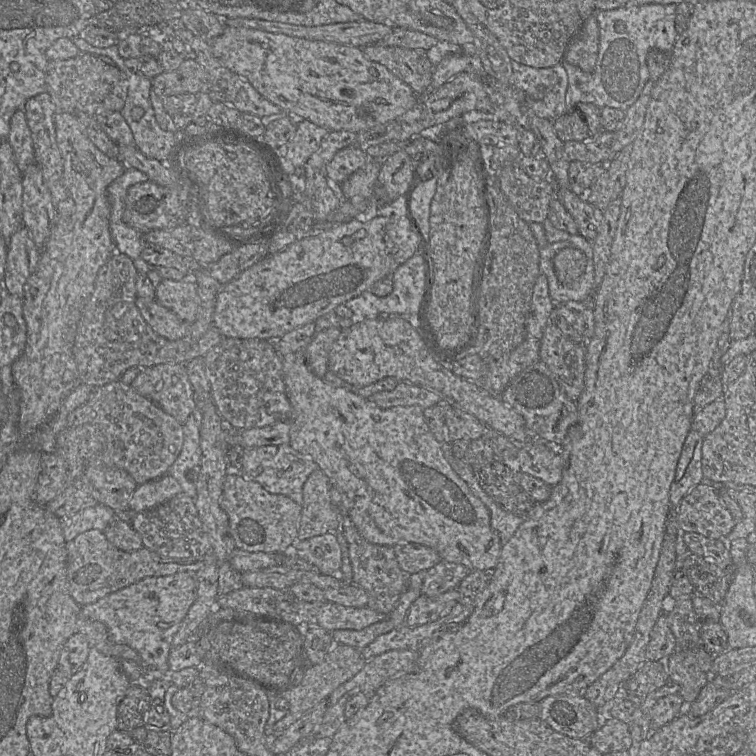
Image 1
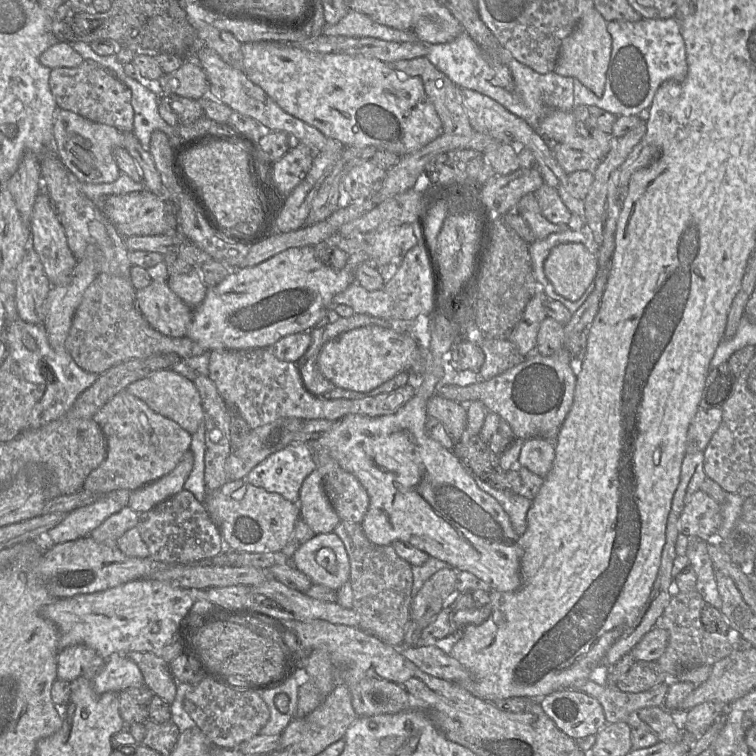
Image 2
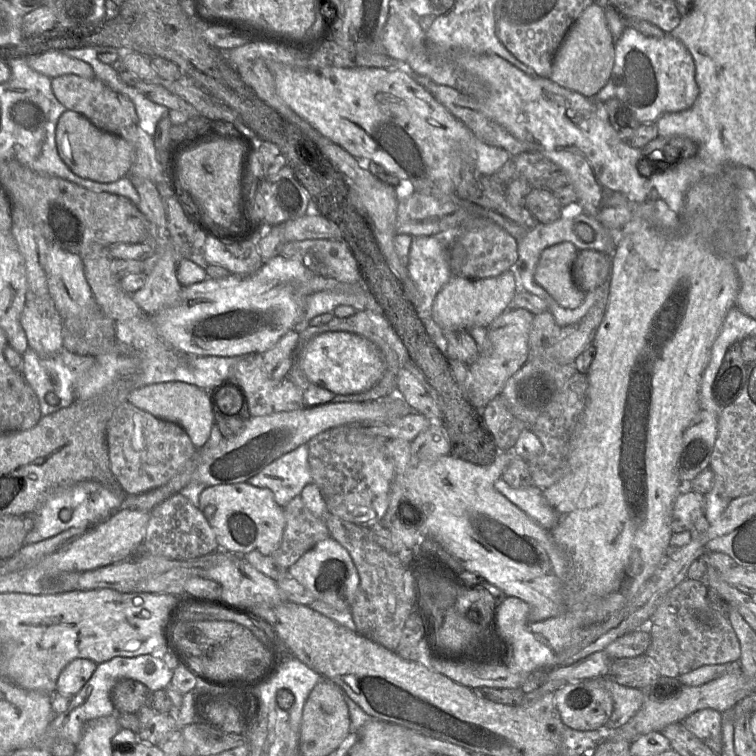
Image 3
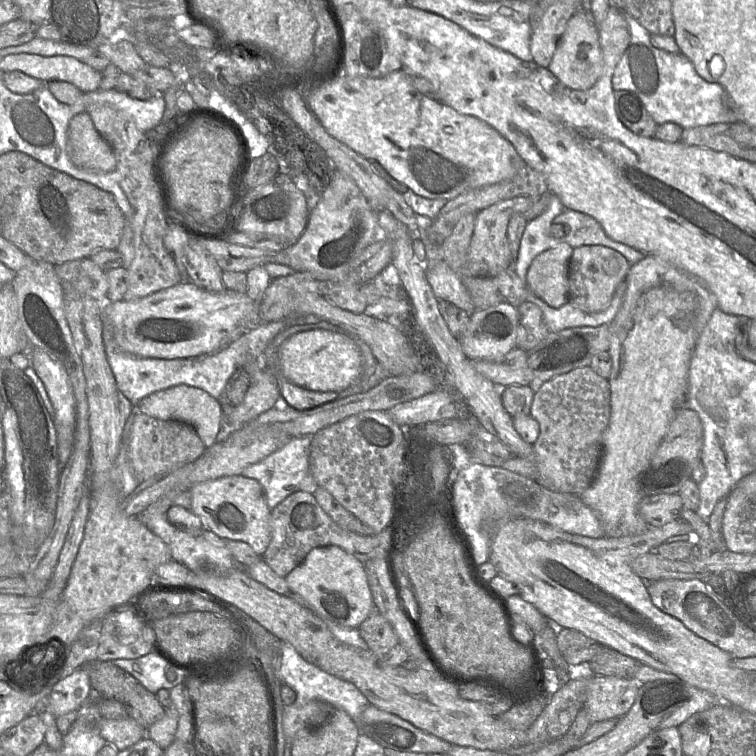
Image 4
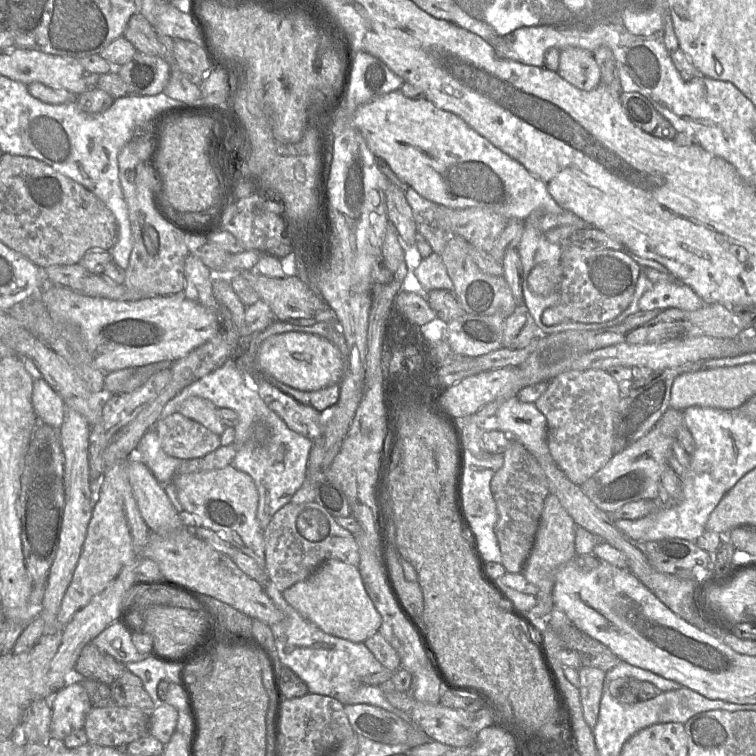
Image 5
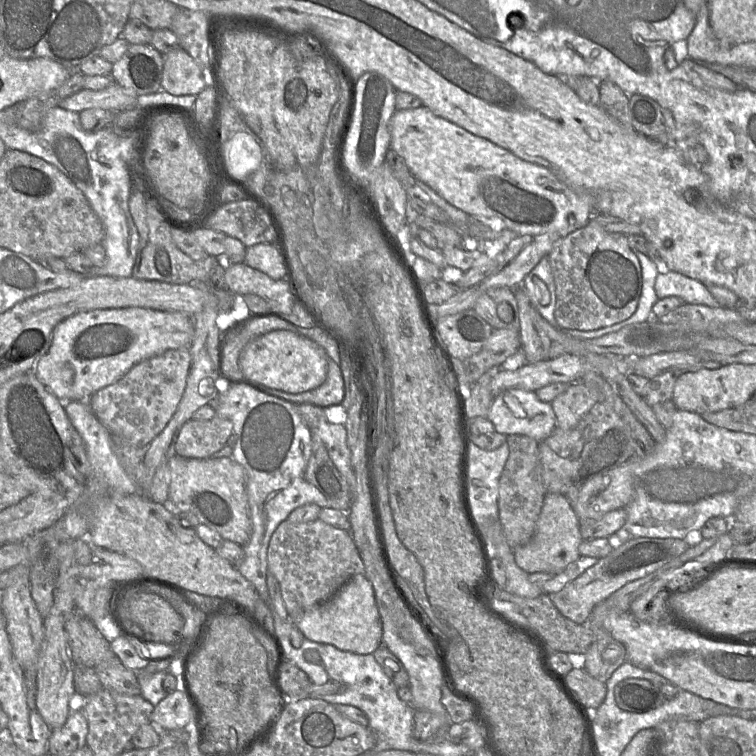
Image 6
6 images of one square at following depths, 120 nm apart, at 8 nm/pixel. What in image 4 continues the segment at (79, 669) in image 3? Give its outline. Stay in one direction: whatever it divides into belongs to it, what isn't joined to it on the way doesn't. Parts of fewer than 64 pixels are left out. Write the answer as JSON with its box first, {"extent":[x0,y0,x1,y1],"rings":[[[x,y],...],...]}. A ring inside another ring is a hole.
{"extent":[49,667,92,718],"rings":[[[84,667],[59,680],[49,695],[49,711],[55,718],[76,712],[92,695],[92,686]]]}

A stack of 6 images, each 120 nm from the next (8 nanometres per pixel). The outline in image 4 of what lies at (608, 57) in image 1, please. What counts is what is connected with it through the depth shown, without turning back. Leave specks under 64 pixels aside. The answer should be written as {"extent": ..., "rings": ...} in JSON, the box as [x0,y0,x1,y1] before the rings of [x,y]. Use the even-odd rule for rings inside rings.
{"extent":[613,15,737,129],"rings":[[[630,15],[624,16],[629,27],[630,41],[613,73],[614,91],[627,90],[637,95],[659,125],[671,122],[687,129],[737,122],[721,85],[701,78],[692,62],[682,53],[673,54],[656,48],[651,42],[650,32]]]}

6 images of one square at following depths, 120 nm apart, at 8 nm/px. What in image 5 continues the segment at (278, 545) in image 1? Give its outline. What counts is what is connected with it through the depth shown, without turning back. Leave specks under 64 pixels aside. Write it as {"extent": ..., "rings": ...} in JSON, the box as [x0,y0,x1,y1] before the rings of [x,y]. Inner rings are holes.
{"extent":[173,465,266,569],"rings":[[[228,465],[221,469],[184,473],[173,480],[183,510],[196,515],[201,525],[235,544],[266,569],[264,532],[257,518],[259,493],[254,480],[245,472]]]}

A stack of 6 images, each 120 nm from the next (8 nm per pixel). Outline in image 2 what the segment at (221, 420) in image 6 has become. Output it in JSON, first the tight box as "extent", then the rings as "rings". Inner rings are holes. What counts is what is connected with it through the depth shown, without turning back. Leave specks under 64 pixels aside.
{"extent":[83,390,192,494],"rings":[[[127,390],[116,394],[93,417],[107,444],[105,460],[83,483],[83,489],[96,494],[126,489],[134,491],[171,472],[189,450],[192,434],[175,421],[153,411]]]}

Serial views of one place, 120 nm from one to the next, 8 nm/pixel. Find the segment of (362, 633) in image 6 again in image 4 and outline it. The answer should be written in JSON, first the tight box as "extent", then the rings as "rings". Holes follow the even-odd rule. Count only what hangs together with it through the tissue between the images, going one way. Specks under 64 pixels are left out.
{"extent":[285,546,375,628],"rings":[[[338,546],[312,549],[285,579],[290,591],[304,598],[324,622],[358,628],[375,610],[364,564]]]}

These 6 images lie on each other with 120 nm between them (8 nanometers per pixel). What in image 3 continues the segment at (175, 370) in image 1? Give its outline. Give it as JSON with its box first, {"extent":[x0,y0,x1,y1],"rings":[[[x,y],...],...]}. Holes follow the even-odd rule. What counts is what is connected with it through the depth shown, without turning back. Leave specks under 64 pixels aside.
{"extent":[127,381,215,449],"rings":[[[169,381],[136,388],[129,393],[127,398],[137,408],[157,418],[180,425],[187,432],[197,449],[202,448],[208,441],[215,423],[210,392],[186,382]]]}

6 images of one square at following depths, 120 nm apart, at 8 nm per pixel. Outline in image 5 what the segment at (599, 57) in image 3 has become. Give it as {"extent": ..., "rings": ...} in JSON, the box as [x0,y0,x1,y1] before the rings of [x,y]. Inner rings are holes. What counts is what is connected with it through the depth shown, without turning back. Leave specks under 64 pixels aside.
{"extent":[557,47,600,91],"rings":[[[568,47],[560,51],[557,73],[572,86],[591,91],[600,83],[600,68],[594,54],[581,48]]]}

